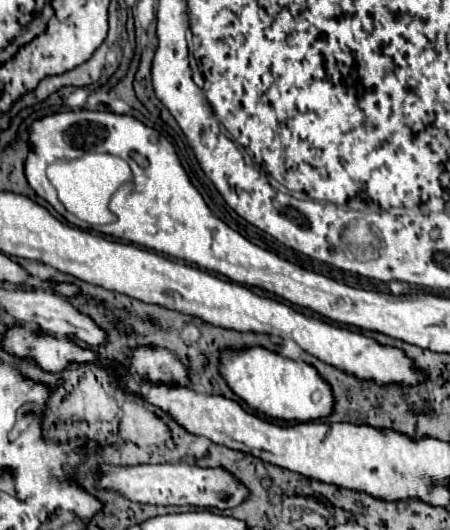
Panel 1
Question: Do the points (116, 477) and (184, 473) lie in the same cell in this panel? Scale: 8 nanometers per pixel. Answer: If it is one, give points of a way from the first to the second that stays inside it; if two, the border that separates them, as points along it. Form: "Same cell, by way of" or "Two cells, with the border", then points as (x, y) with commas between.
Same cell, by way of (150, 478)

